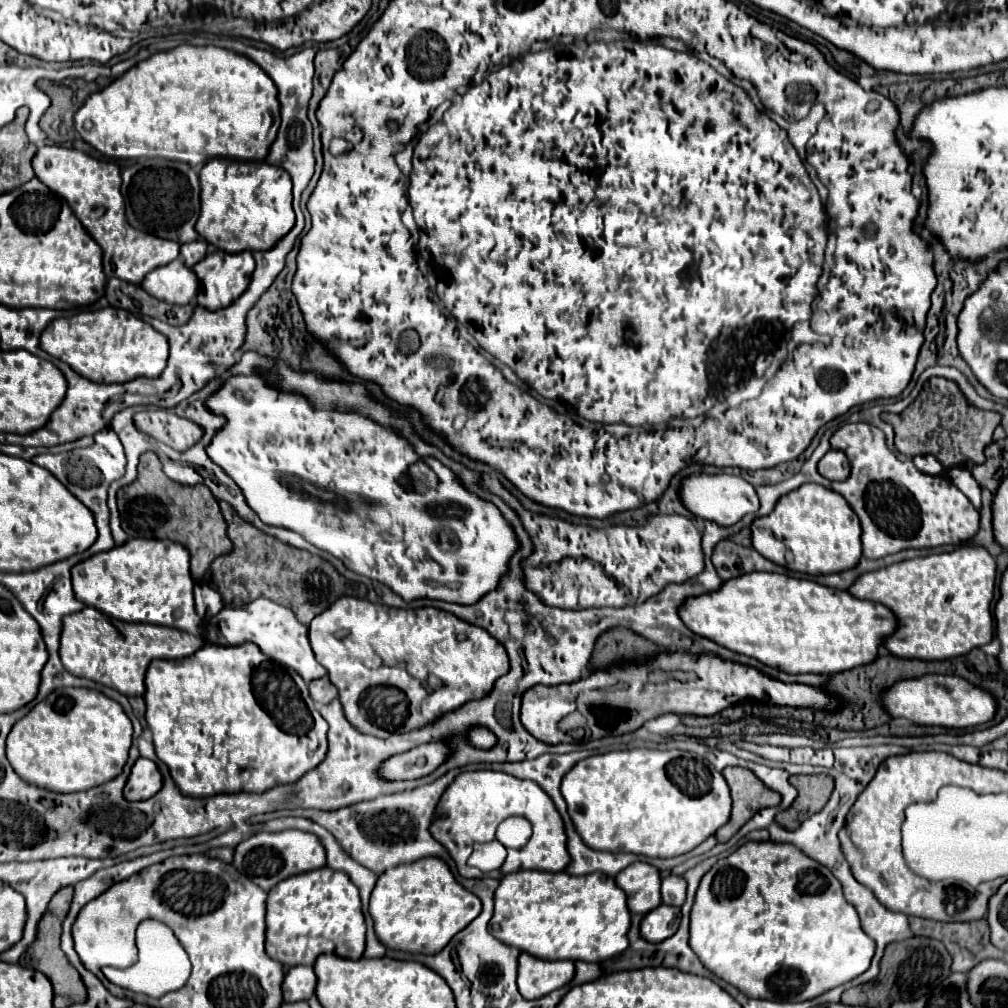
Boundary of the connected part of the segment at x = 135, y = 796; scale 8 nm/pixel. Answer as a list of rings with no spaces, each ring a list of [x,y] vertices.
[[[138,758],[132,766],[132,774],[124,786],[126,800],[148,800],[162,788],[162,774],[158,766],[148,758]]]

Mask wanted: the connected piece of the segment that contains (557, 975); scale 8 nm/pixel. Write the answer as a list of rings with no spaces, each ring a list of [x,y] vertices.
[[[526,952],[518,958],[518,990],[526,1000],[538,1000],[548,992],[562,988],[574,976],[572,960],[540,960]]]

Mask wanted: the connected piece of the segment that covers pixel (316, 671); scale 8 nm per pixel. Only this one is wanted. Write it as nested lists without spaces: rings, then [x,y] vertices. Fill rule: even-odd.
[[[256,598],[240,608],[222,608],[216,616],[206,618],[202,622],[202,634],[204,634],[206,642],[210,642],[210,644],[232,644],[232,646],[244,644],[244,642],[258,644],[258,648],[268,658],[296,670],[304,678],[304,682],[326,676],[326,668],[322,668],[316,662],[314,652],[310,648],[308,628],[296,620],[294,612],[290,612],[286,606],[280,606],[272,600]]]

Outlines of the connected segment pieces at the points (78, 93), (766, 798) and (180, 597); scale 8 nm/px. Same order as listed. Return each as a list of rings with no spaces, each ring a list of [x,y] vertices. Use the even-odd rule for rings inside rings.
[[[82,78],[50,82],[40,80],[42,92],[48,92],[52,104],[40,120],[40,128],[48,134],[54,144],[70,144],[74,138],[74,114],[84,104],[84,100],[98,92],[96,82],[86,82]]]
[[[724,768],[722,776],[726,778],[732,792],[732,816],[716,832],[718,842],[728,842],[758,810],[780,804],[780,794],[766,788],[752,772],[744,768]]]
[[[132,538],[72,568],[72,590],[82,604],[122,622],[158,624],[200,636],[192,588],[190,554],[182,544],[170,540]]]

